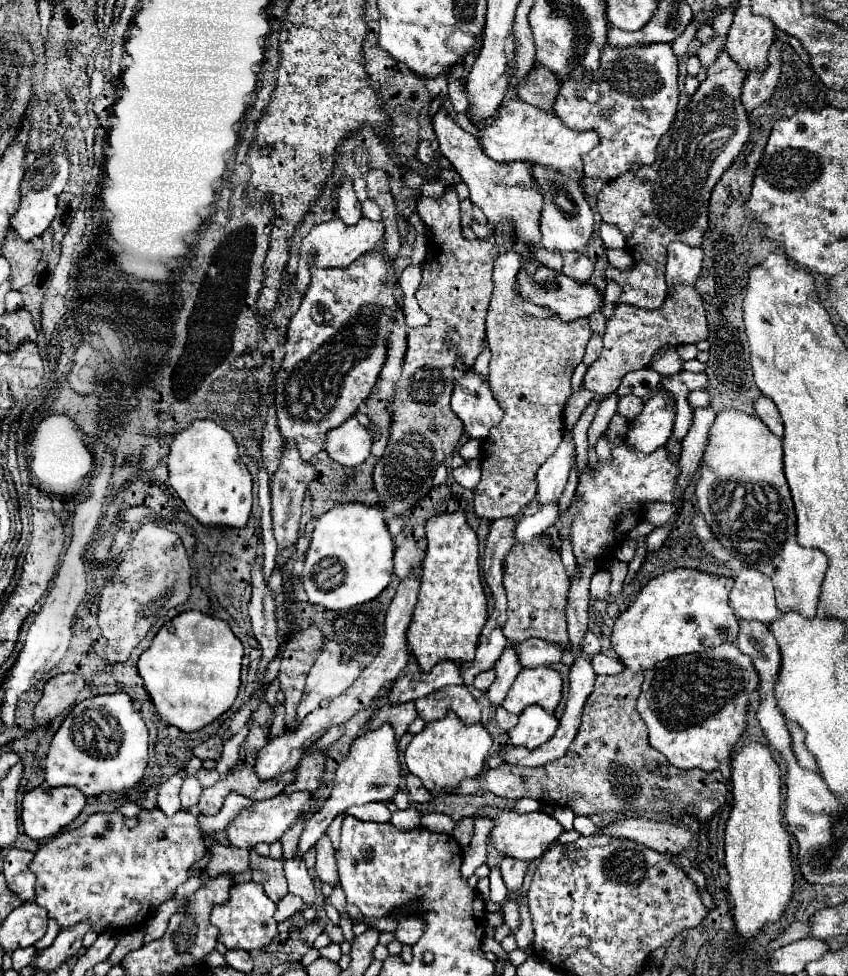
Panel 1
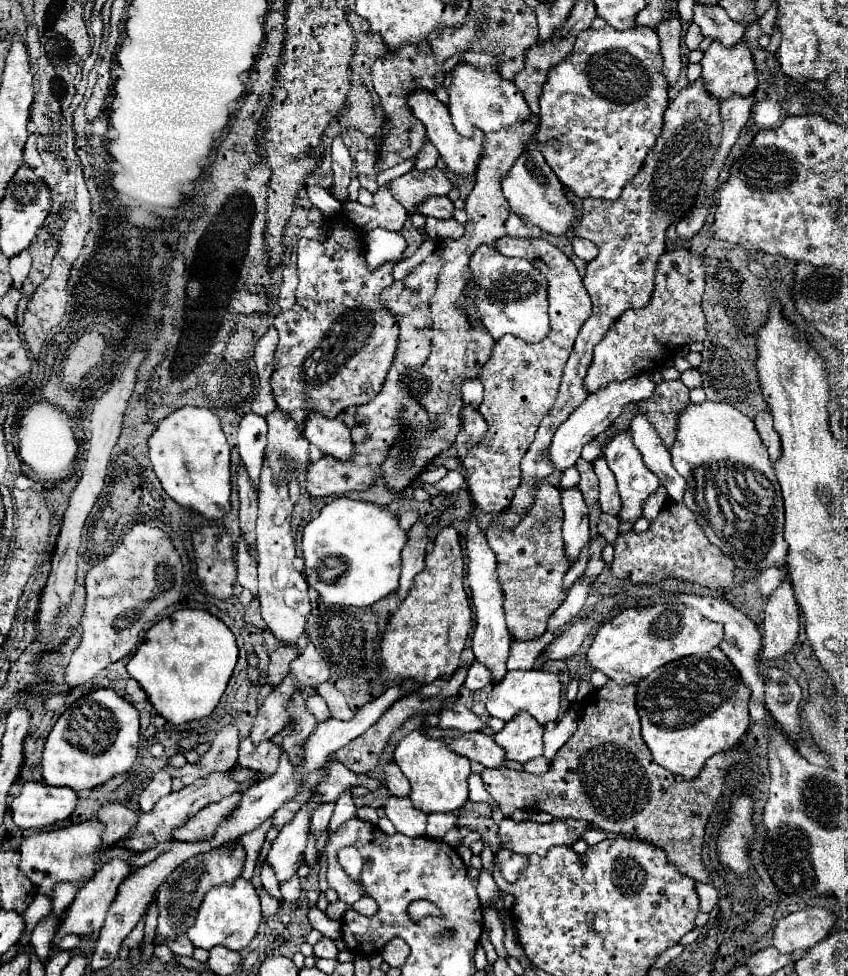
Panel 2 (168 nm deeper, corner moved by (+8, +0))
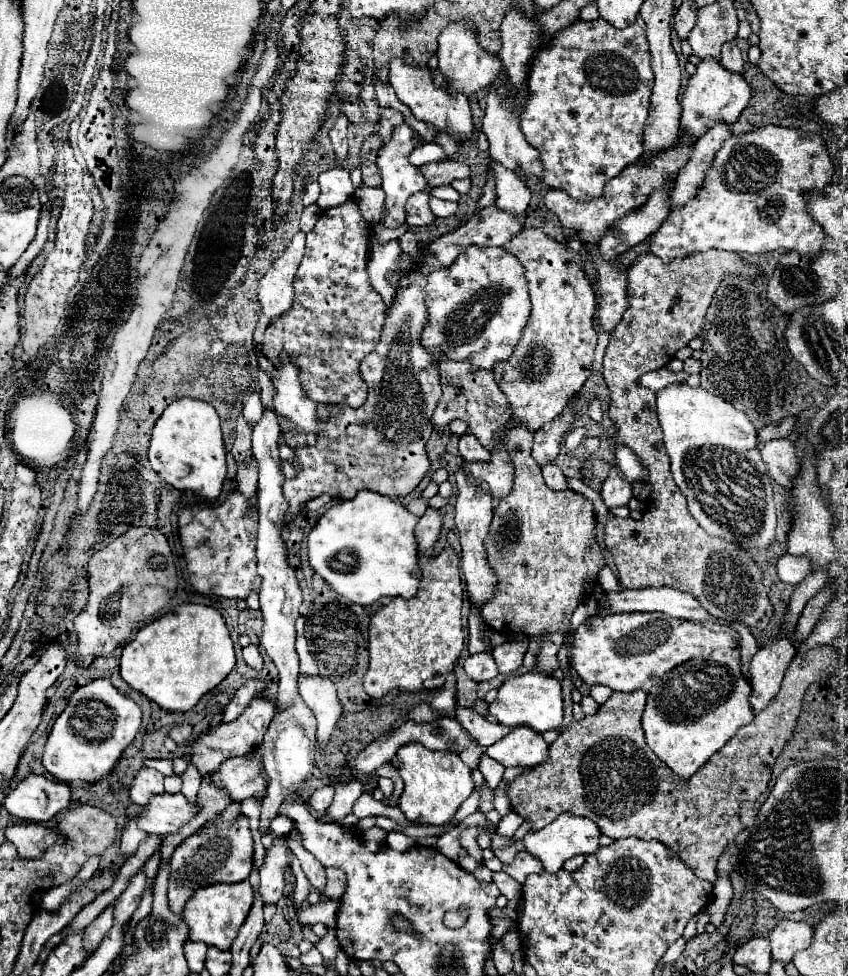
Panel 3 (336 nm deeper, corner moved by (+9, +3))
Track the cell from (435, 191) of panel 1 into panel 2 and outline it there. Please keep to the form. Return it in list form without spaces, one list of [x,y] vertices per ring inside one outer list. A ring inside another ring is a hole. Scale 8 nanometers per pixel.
[[[427,143],[427,145],[421,149],[421,153],[417,155],[415,169],[417,169],[417,171],[429,171],[431,167],[435,167],[437,159],[439,159],[439,153],[435,151],[435,147],[433,147],[431,143]]]

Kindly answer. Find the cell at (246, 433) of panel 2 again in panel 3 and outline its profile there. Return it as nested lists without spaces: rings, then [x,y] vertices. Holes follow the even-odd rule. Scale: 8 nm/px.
[[[254,394],[254,396],[250,396],[250,400],[244,406],[244,418],[254,426],[260,420],[262,410],[264,408],[262,408],[262,402],[260,402],[260,394]]]

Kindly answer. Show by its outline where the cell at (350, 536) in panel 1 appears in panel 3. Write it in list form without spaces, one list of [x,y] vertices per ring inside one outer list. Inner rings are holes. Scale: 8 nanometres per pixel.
[[[362,490],[352,500],[326,510],[308,534],[308,558],[316,574],[320,574],[340,596],[358,604],[372,604],[384,596],[412,598],[418,590],[418,544],[414,526],[418,516],[402,504]]]

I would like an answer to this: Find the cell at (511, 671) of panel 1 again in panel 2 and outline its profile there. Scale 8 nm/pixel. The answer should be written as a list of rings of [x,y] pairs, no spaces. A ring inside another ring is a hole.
[[[473,515],[467,529],[467,557],[469,557],[467,581],[471,587],[471,601],[475,605],[475,615],[477,615],[477,623],[473,631],[473,653],[475,653],[475,659],[491,671],[493,681],[499,681],[507,673],[507,659],[511,653],[513,637],[507,631],[507,623],[503,615],[503,591],[495,575],[495,553],[491,551],[485,539],[485,533],[479,529],[479,523]]]

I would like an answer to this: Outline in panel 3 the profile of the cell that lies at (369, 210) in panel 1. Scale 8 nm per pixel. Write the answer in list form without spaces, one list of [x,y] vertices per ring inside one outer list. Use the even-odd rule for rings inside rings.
[[[400,124],[394,134],[392,134],[392,140],[390,144],[386,144],[380,152],[378,152],[378,168],[380,168],[380,174],[382,174],[382,190],[386,192],[386,204],[384,204],[384,226],[388,228],[398,228],[404,224],[404,206],[406,206],[406,200],[414,194],[414,192],[426,192],[428,190],[428,184],[426,184],[426,178],[422,176],[420,168],[410,164],[410,154],[412,150],[416,148],[414,144],[414,130],[412,126],[408,124]]]

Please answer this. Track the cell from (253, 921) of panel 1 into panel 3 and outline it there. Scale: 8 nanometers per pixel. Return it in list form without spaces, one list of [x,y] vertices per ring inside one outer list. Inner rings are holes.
[[[248,880],[236,884],[210,884],[198,888],[184,906],[182,918],[186,918],[190,926],[190,940],[204,942],[208,946],[216,946],[220,950],[230,950],[230,944],[238,936],[240,926],[244,924],[250,906],[254,900],[254,888]]]

